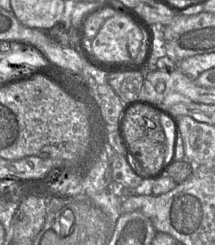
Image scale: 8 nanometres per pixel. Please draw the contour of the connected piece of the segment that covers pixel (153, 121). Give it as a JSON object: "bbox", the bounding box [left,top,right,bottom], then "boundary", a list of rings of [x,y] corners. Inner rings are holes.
{"bbox":[123,104,167,173],"boundary":[[[138,104],[127,111],[123,124],[131,152],[146,173],[157,172],[166,156],[167,142],[160,116],[153,108]]]}

